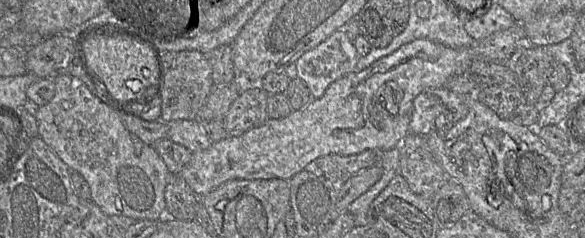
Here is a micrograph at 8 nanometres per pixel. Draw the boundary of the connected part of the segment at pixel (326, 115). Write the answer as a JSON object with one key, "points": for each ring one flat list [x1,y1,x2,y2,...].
{"points":[[516,23,514,26,507,30,498,31,493,33,492,35,477,41,473,47,464,47,459,49,454,49,443,44,431,41,429,39,416,39,410,43,402,45,399,49,382,57,381,59,375,61,369,67,362,71,354,71,349,73,340,79,331,83,326,89,325,93,322,97,315,99,313,102,309,103,303,109,292,111,287,117,282,119,268,119,264,125,253,128,245,132,240,136,227,137,224,140,213,143,208,149,202,151,192,152,192,156,190,161,185,165,185,167,179,173,188,186,193,190,193,192,198,197,203,197,208,194,210,191,221,185,222,183,233,180,233,179,246,179,246,180,255,180,255,179,284,179,286,181,291,180,296,174,299,172,309,169,310,165,316,159,327,156,330,154,338,154,342,156,349,156,362,153,367,150,374,150,379,153,383,153,385,151,391,150,397,146,400,146,404,138,409,133,409,124,412,118,414,106,413,100,423,91,430,88,439,88,443,87,446,82,454,75,459,75,464,72,468,72,471,63,474,60,484,60,488,62,494,63,510,63,510,59,513,54,518,51,518,49,527,49,531,46,539,46,539,45,531,45,528,43,528,38,525,32,525,29,522,24]]}

